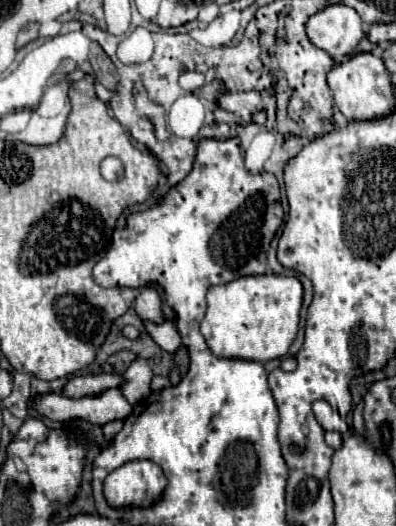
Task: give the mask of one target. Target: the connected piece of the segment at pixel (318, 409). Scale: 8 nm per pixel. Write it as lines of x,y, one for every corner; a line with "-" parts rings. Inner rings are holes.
315,401
313,403
313,413
319,421
319,425
325,429
325,431
343,431
345,429
345,423
343,419
335,413
335,409
327,403
327,401

